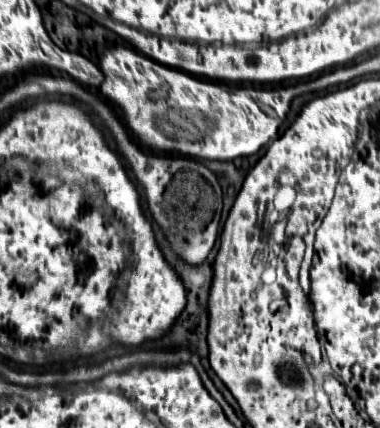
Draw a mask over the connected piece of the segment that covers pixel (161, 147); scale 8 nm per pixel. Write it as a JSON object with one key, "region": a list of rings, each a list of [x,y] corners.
{"region":[[[125,46],[105,50],[101,70],[105,74],[101,92],[121,106],[127,126],[145,148],[167,154],[181,152],[203,160],[233,160],[255,154],[277,136],[291,100],[301,92],[315,90],[315,82],[291,88],[254,88],[201,80],[181,70],[159,66]]]}

